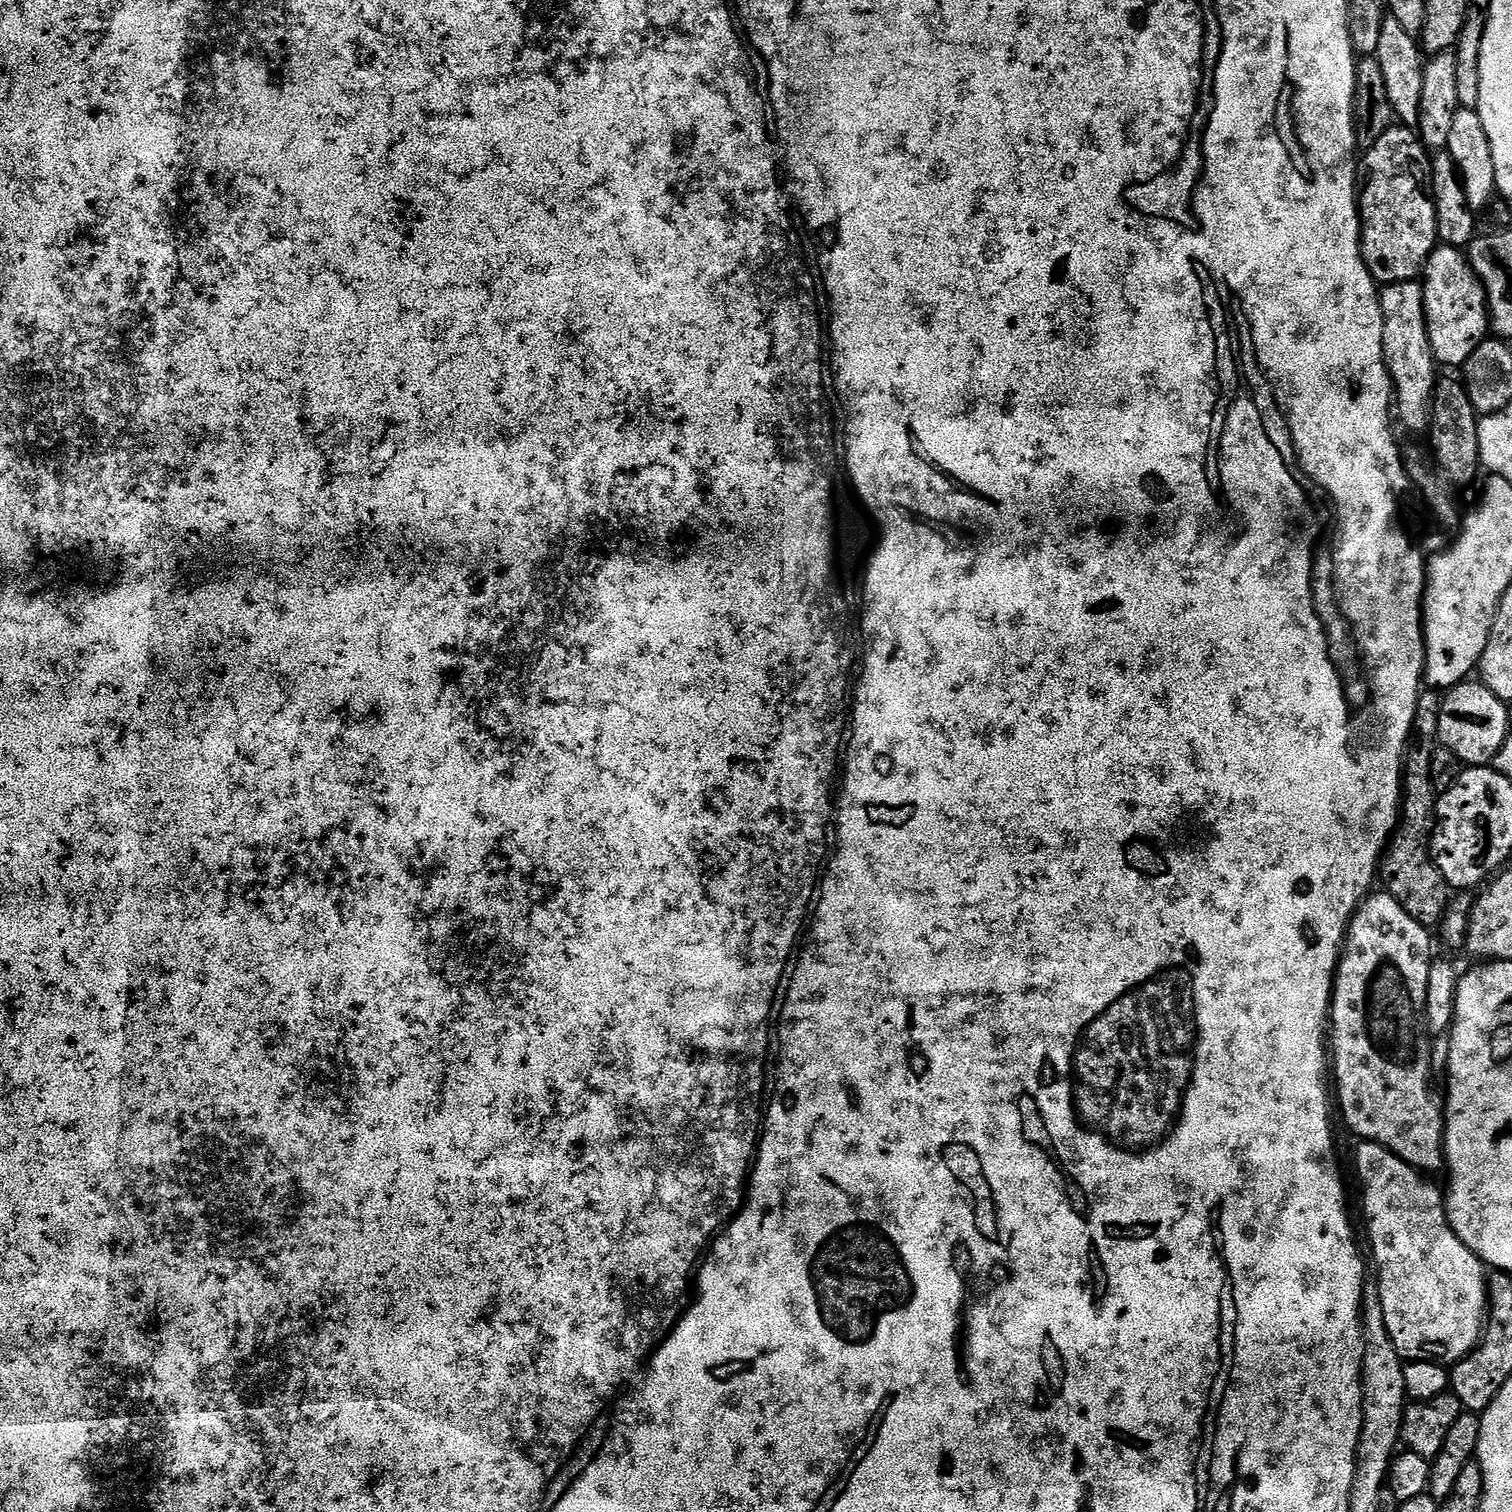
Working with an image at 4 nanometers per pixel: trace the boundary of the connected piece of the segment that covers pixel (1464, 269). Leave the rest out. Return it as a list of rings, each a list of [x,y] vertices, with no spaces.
[[[1440,244],[1432,249],[1428,255],[1428,261],[1424,264],[1422,273],[1424,286],[1424,309],[1426,310],[1426,326],[1432,353],[1436,355],[1437,365],[1456,364],[1462,366],[1474,350],[1490,332],[1490,317],[1488,314],[1488,302],[1484,299],[1484,287],[1476,277],[1476,272],[1468,262],[1468,257],[1461,249],[1451,248],[1449,244]]]

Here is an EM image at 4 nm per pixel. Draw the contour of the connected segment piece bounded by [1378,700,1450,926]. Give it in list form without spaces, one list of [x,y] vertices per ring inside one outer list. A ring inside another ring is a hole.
[[[1432,700],[1432,708],[1426,710],[1430,716],[1422,716],[1422,701],[1414,710],[1412,735],[1406,749],[1402,773],[1402,811],[1399,825],[1380,857],[1379,879],[1383,891],[1393,896],[1419,924],[1436,926],[1448,913],[1450,886],[1432,859],[1432,833],[1436,830],[1436,802],[1438,793],[1432,781],[1432,755],[1438,747],[1438,722],[1440,702]],[[1384,880],[1384,884],[1383,884]]]

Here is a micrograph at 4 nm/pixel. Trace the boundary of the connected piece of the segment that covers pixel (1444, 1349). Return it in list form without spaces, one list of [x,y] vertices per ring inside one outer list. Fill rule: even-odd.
[[[1360,1142],[1356,1148],[1356,1172],[1360,1175],[1360,1184],[1364,1187],[1364,1216],[1368,1219],[1368,1240],[1372,1243],[1372,1256],[1380,1267],[1380,1297],[1382,1298],[1382,1314],[1386,1314],[1386,1330],[1390,1334],[1390,1342],[1394,1342],[1394,1350],[1398,1350],[1401,1360],[1426,1360],[1435,1361],[1439,1365],[1451,1366],[1463,1356],[1471,1354],[1473,1348],[1480,1342],[1480,1337],[1486,1323],[1488,1310],[1488,1278],[1484,1261],[1478,1259],[1468,1247],[1454,1234],[1454,1230],[1448,1221],[1448,1210],[1446,1207],[1446,1196],[1431,1184],[1431,1179],[1425,1178],[1417,1169],[1411,1168],[1402,1158],[1398,1158],[1388,1148],[1375,1142]]]

